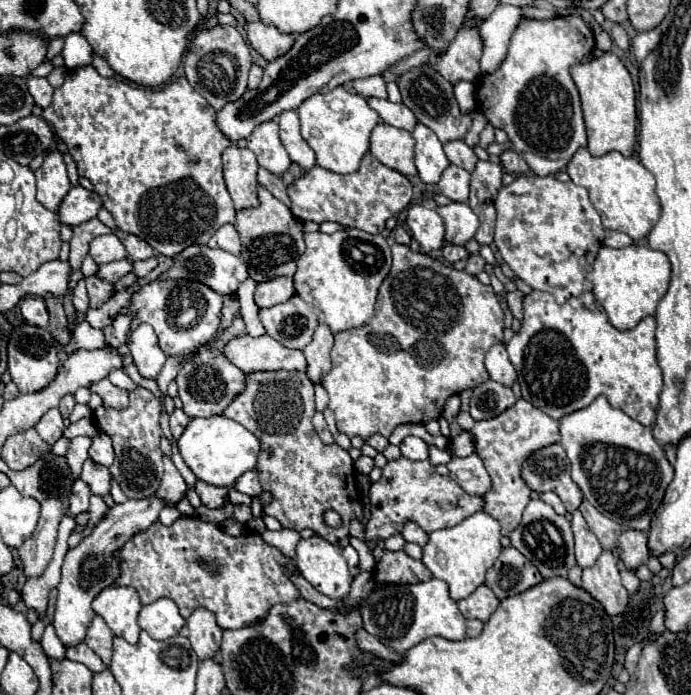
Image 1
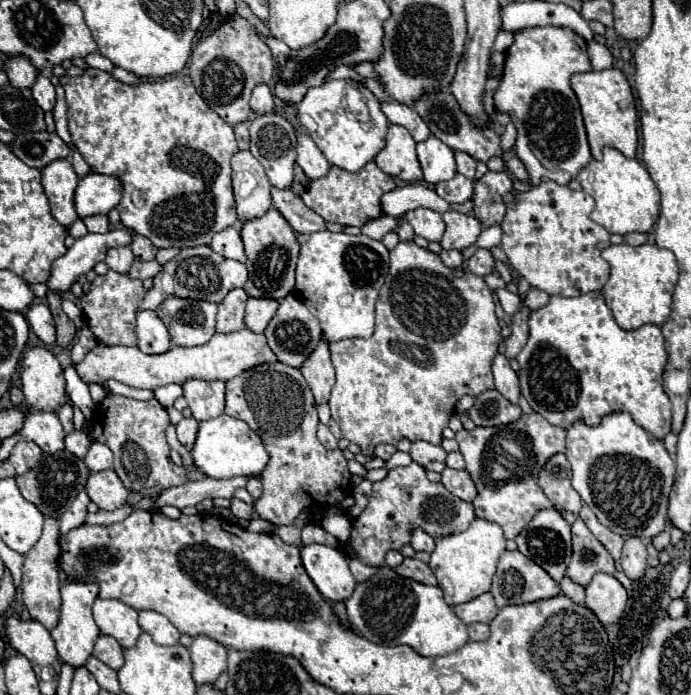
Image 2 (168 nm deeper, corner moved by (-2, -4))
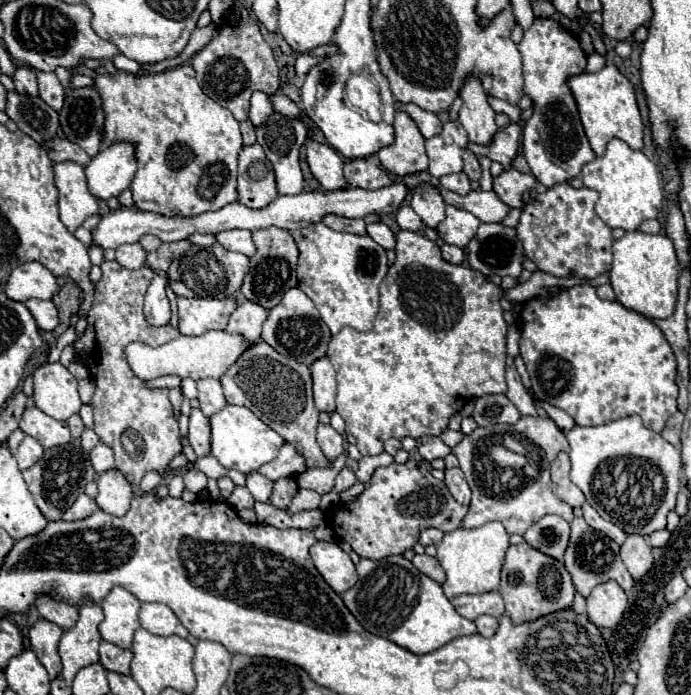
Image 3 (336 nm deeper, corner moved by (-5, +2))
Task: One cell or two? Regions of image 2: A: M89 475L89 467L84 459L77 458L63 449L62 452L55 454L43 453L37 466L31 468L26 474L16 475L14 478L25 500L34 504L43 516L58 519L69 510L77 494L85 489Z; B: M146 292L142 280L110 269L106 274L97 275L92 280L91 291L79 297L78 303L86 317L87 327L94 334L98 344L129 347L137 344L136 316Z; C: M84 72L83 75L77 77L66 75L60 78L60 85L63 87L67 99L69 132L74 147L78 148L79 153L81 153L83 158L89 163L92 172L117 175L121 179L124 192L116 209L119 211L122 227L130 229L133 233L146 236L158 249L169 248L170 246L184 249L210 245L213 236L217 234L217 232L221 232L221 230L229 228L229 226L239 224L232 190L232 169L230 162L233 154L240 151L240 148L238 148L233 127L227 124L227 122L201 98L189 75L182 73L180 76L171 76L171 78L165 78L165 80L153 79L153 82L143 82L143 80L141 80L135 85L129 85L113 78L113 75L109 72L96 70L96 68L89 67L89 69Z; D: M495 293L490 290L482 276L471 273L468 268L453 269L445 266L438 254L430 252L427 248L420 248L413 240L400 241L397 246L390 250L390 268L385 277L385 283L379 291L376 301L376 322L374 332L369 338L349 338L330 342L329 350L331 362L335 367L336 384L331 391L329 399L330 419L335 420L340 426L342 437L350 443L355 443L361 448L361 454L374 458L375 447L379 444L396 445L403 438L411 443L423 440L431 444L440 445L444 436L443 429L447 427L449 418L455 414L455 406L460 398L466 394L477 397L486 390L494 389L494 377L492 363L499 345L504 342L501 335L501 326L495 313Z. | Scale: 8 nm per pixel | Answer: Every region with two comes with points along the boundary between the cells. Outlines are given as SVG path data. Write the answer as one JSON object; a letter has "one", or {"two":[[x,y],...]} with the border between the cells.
{"A":"one","B":"one","C":"one","D":"one"}

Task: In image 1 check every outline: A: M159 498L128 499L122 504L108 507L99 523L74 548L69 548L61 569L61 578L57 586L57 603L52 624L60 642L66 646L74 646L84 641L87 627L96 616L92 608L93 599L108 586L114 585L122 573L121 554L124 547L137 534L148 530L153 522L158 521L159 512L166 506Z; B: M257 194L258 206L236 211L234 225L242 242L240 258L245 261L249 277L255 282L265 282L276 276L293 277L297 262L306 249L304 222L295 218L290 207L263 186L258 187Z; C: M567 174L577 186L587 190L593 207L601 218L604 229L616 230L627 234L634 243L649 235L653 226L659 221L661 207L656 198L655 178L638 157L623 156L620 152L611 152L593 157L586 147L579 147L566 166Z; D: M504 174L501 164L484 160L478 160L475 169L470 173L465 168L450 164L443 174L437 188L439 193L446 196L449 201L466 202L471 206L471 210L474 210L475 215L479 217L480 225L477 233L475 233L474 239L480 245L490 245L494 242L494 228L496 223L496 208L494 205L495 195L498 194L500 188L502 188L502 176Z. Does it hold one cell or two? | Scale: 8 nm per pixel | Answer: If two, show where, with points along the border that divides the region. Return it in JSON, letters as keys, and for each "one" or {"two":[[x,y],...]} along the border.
{"A":"one","B":"one","C":"one","D":{"two":[[470,173],[469,188],[468,202]]}}

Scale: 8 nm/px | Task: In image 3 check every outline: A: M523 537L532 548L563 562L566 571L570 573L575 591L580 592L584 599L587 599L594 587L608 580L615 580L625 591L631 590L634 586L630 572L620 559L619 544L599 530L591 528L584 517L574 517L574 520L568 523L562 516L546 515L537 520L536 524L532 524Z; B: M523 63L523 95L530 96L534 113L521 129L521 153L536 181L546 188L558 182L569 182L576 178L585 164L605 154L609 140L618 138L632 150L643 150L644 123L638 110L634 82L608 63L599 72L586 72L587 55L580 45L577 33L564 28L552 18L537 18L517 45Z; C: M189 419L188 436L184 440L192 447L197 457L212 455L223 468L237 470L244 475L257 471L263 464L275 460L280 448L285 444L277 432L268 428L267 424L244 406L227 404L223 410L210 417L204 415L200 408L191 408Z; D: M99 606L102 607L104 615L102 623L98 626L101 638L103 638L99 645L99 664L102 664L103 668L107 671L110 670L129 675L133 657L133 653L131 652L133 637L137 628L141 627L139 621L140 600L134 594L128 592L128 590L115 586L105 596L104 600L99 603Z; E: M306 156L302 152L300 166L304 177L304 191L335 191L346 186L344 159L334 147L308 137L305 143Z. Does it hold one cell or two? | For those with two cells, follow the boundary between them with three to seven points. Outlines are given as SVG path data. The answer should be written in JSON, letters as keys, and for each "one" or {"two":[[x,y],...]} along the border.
{"A":{"two":[[570,523],[570,533],[563,561]]},"B":{"two":[[584,70],[572,75],[567,80],[567,86],[575,100],[589,146],[596,156]]},"C":{"two":[[209,417],[210,436],[210,454]]},"D":{"two":[[103,640],[105,639],[122,648],[130,649]]},"E":{"two":[[306,156],[305,160],[311,174],[321,189]]}}

